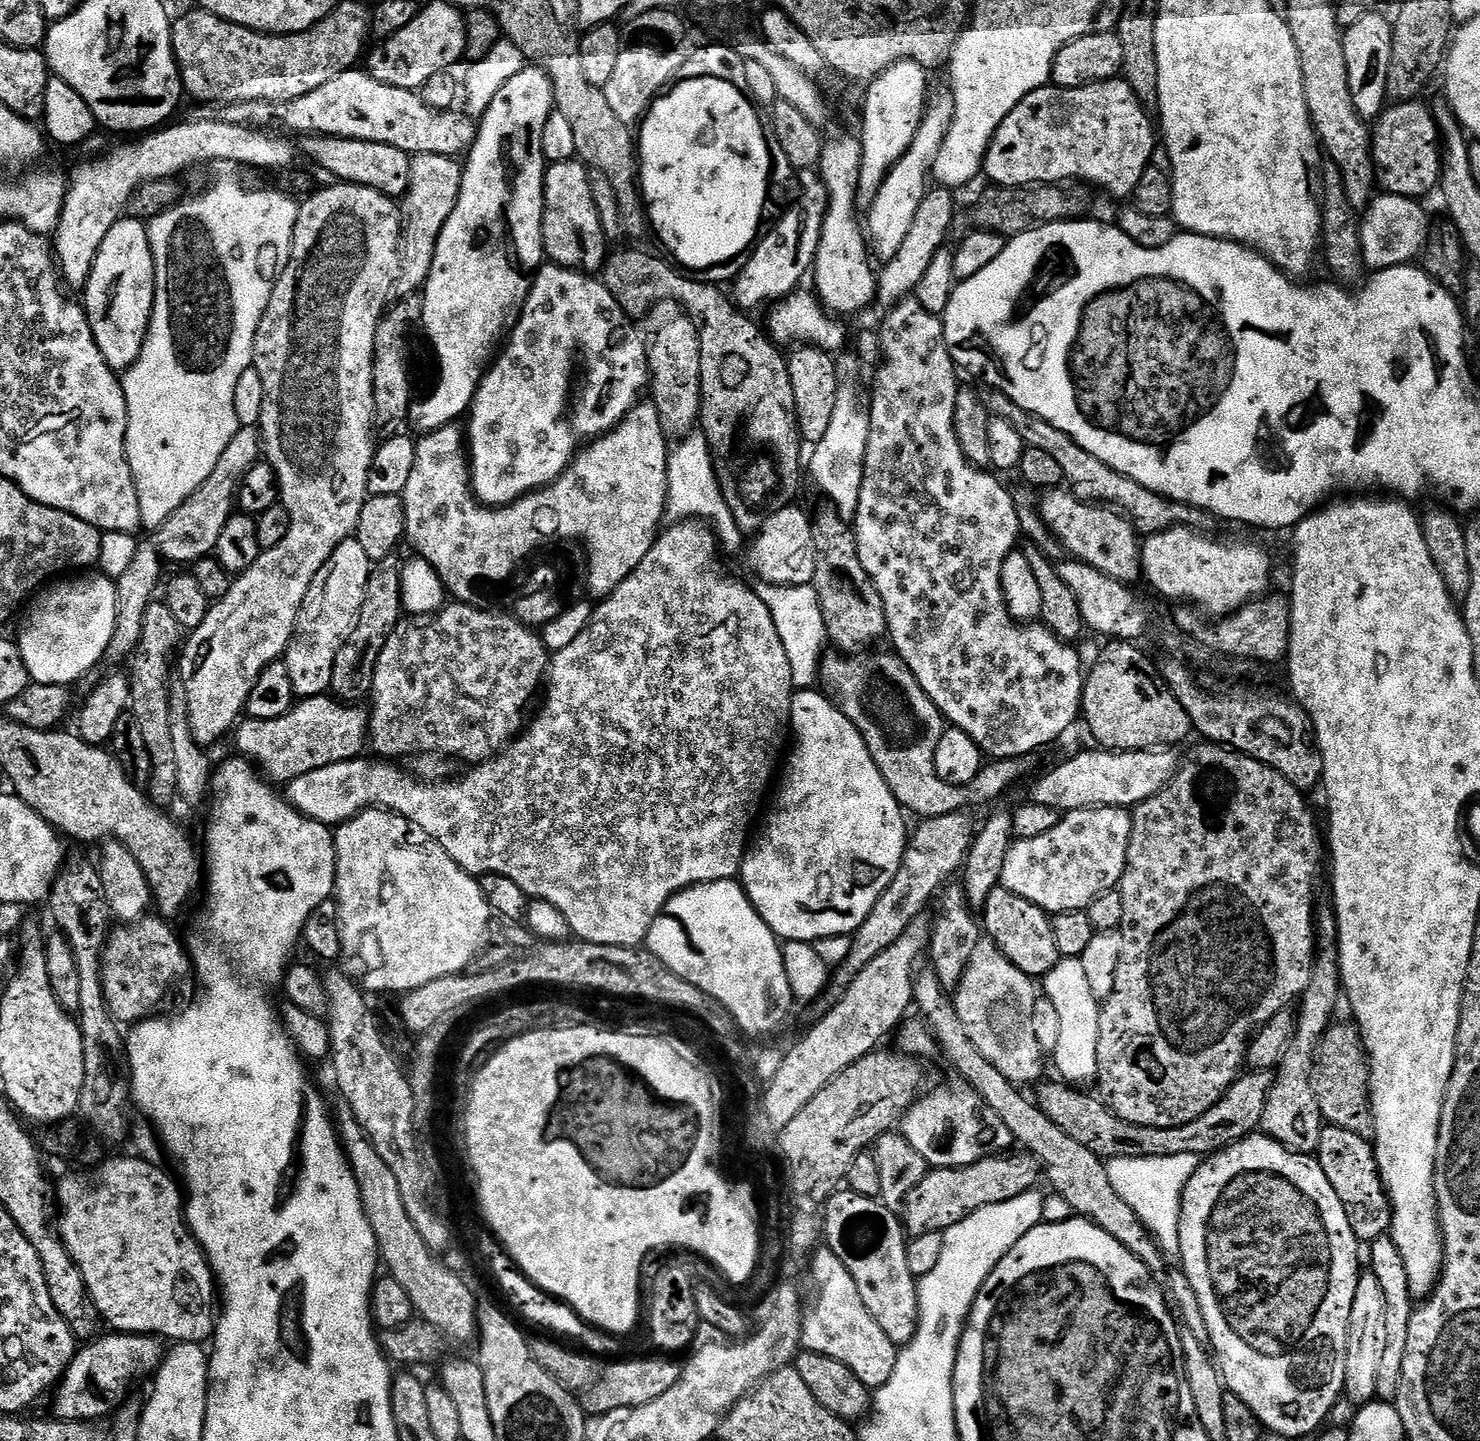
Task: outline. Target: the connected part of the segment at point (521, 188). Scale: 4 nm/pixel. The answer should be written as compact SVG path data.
M525 66L518 74L514 74L514 78L510 78L510 82L506 82L506 86L502 86L502 90L498 90L498 95L494 97L494 102L490 102L490 106L484 111L484 115L479 117L476 140L471 148L468 149L466 163L463 165L464 177L458 194L458 202L438 238L428 282L422 289L422 325L424 324L425 330L428 331L428 340L432 343L433 350L436 351L437 362L440 363L440 381L437 382L436 389L425 400L417 399L408 412L406 424L409 429L413 428L413 430L411 429L413 433L427 434L447 424L456 424L459 421L459 416L461 415L461 419L471 409L472 400L476 396L480 381L484 379L484 374L490 367L490 361L497 355L502 341L511 333L520 320L528 292L532 289L532 277L536 275L538 269L545 263L542 218L544 217L544 173L546 171L546 161L542 154L542 130L546 126L546 118L552 111L554 111L552 83L548 75L541 68Z

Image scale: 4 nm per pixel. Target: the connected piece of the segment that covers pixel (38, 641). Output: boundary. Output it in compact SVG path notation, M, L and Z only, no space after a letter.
M103 574L77 576L80 576L77 580L60 578L49 583L31 601L32 609L20 628L18 639L29 681L72 686L108 655L116 625L116 580Z

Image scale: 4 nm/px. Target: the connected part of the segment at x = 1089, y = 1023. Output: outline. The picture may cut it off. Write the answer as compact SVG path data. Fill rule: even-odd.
M1064 958L1060 963L1050 969L1047 976L1042 980L1042 992L1058 1012L1058 1042L1054 1059L1056 1068L1060 1071L1059 1079L1072 1086L1083 1085L1083 1080L1097 1079L1096 1071L1096 1050L1098 1048L1098 1022L1100 1021L1100 1004L1090 994L1090 982L1086 979L1086 970L1082 970L1082 962L1079 958Z

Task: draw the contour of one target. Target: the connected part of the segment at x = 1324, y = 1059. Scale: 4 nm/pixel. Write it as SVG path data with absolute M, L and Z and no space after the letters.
M1333 1023L1320 1037L1312 1069L1312 1089L1320 1115L1331 1127L1364 1134L1372 1128L1372 1105L1368 1095L1368 1058L1355 1023Z

